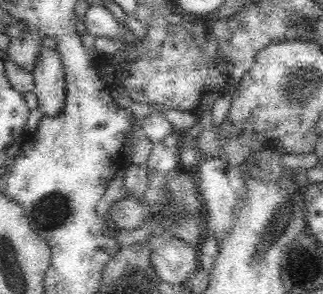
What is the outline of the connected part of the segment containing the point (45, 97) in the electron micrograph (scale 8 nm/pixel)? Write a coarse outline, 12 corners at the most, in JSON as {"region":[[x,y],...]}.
{"region":[[43,47],[31,70],[43,116],[65,105],[65,72],[56,49]]}

